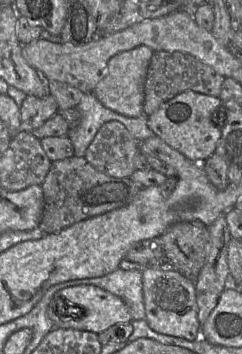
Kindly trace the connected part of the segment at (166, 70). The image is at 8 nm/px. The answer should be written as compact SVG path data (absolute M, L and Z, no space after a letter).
M154 51L145 79L143 113L152 114L161 104L184 91L219 97L225 77L211 66L183 52Z

